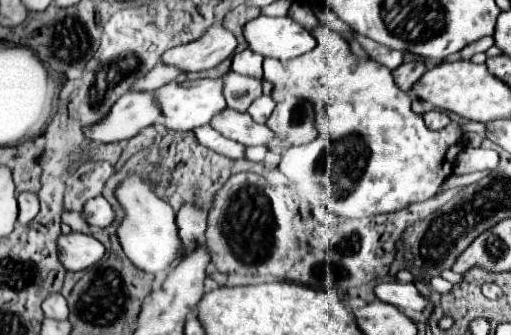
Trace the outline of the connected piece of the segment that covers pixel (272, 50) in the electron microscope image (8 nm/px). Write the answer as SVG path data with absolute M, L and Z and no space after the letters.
M258 16L244 26L244 38L250 50L276 60L292 60L316 46L314 36L290 16Z

